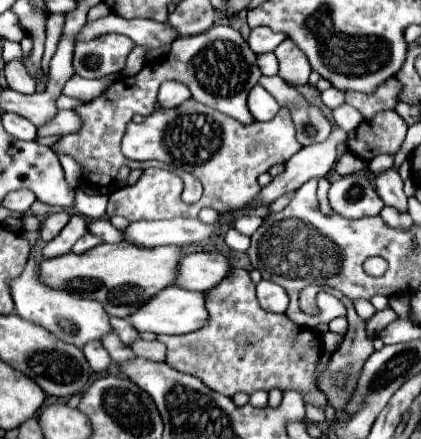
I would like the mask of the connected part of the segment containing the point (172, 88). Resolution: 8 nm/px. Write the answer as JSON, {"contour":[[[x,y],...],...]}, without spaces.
{"contour":[[[165,81],[159,89],[159,105],[161,107],[173,107],[173,105],[181,105],[181,101],[189,99],[191,93],[189,89],[183,85],[183,83],[177,83],[177,81]]]}

